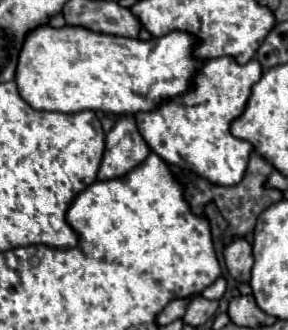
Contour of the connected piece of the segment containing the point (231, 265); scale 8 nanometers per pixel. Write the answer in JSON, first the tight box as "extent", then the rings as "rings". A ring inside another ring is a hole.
{"extent":[223,236,253,282],"rings":[[[233,236],[231,242],[223,250],[225,264],[229,274],[237,282],[249,282],[251,276],[251,266],[253,266],[253,256],[251,256],[251,244],[245,238]]]}

